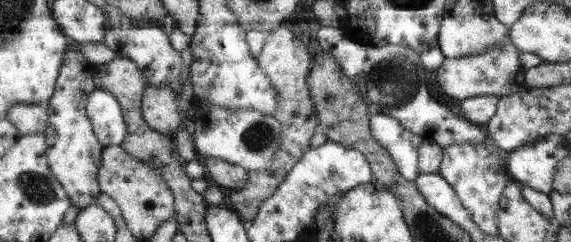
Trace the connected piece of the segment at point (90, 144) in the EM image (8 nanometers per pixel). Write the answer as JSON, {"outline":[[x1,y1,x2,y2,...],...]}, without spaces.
{"outline":[[71,46,65,52,54,94,46,105,47,129,44,135,49,169,68,194,70,203,78,209,97,205,98,197,102,194,98,171,102,164,103,146,93,133,86,110,88,98,97,89,93,81,94,73,95,66,89,63,80,51]]}

